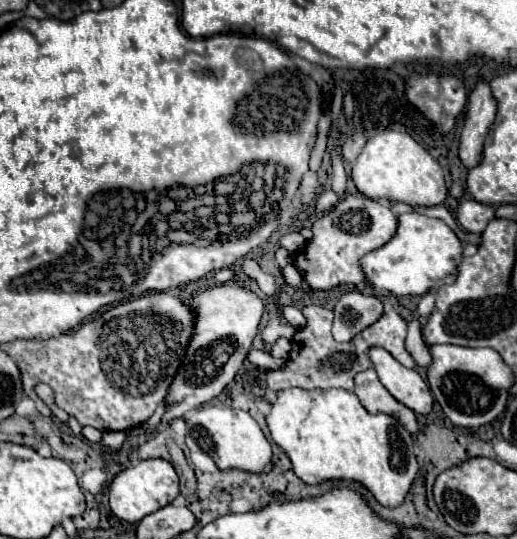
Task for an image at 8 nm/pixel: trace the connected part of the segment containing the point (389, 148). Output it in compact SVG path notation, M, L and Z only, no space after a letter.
M385 130L367 140L367 146L353 164L353 182L357 190L375 200L399 200L411 206L437 206L447 196L447 186L439 162L409 134Z

